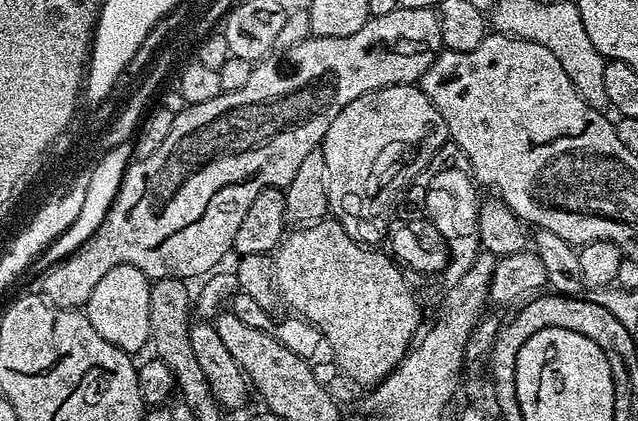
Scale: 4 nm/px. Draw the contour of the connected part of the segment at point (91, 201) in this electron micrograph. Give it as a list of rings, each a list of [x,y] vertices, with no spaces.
[[[127,142],[107,149],[99,157],[97,164],[91,170],[90,181],[88,182],[88,188],[86,189],[82,209],[80,209],[78,217],[64,233],[59,235],[39,256],[31,261],[24,273],[19,275],[16,281],[18,286],[26,286],[34,278],[39,279],[53,264],[64,261],[98,230],[102,220],[105,219],[106,212],[112,207],[117,192],[120,191],[121,182],[124,179],[125,172],[128,170],[133,154],[133,145]]]

